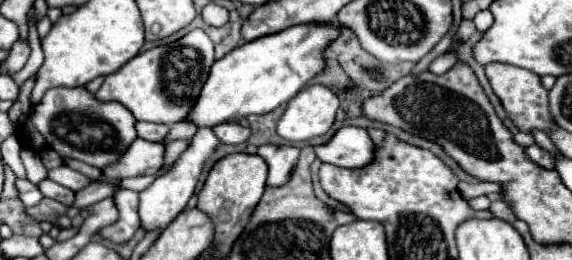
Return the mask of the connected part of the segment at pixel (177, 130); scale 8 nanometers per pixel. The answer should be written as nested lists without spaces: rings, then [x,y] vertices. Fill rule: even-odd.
[[[187,120],[187,122],[179,122],[179,124],[171,124],[169,136],[165,138],[163,144],[167,144],[169,140],[177,140],[177,138],[187,138],[187,140],[191,140],[191,138],[195,136],[195,130],[197,130],[197,126],[193,126],[189,120]]]

